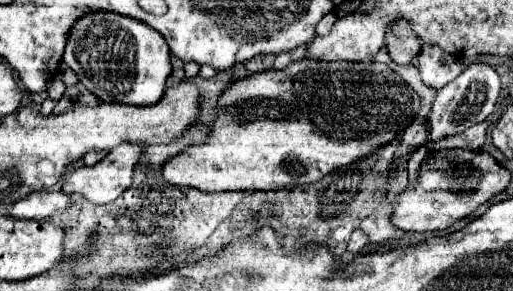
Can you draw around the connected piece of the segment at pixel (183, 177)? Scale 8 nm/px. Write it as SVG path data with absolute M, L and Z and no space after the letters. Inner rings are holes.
M302 59L290 63L282 71L264 71L234 79L218 97L214 107L214 125L208 131L208 139L200 145L190 145L182 155L176 155L162 163L162 177L172 185L188 185L200 191L238 191L238 189L282 189L320 181L336 167L346 167L358 157L368 155L374 147L392 141L414 119L424 117L436 97L434 89L428 89L414 67L414 79L402 81L384 63L352 63L352 61L312 61ZM270 75L294 75L294 79L274 79Z

